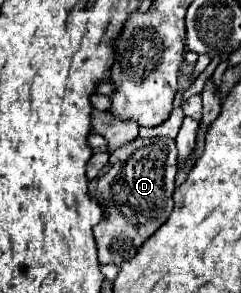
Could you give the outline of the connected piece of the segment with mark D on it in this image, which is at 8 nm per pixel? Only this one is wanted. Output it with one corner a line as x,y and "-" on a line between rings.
136,138
134,142
118,148
110,156
118,156
118,160
104,166
106,174
98,176
94,182
94,196
98,198
104,218
94,226
94,238
98,246
98,262
100,264
116,264
120,266
126,260
132,260
138,248
168,220
172,212
172,192
176,180
176,144
172,138

